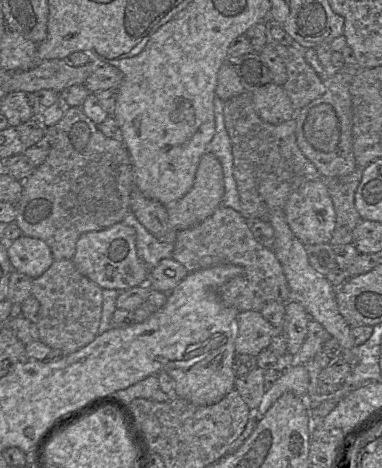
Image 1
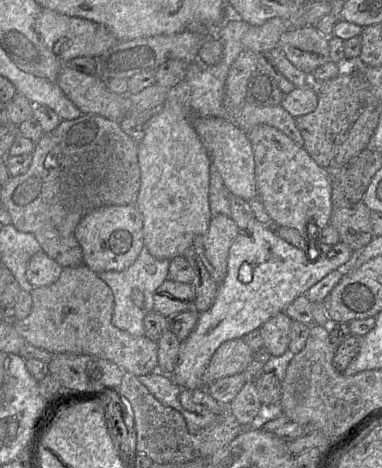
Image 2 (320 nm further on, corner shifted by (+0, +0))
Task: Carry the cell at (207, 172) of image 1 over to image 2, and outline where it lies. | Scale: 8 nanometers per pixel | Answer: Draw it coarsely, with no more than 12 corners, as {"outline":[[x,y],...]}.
{"outline":[[212,216],[192,248],[217,284],[239,231],[230,216]]}

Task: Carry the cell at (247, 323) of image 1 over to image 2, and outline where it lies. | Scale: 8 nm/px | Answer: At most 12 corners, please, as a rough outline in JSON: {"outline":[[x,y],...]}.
{"outline":[[242,338],[222,343],[203,384],[242,373],[253,353]]}

